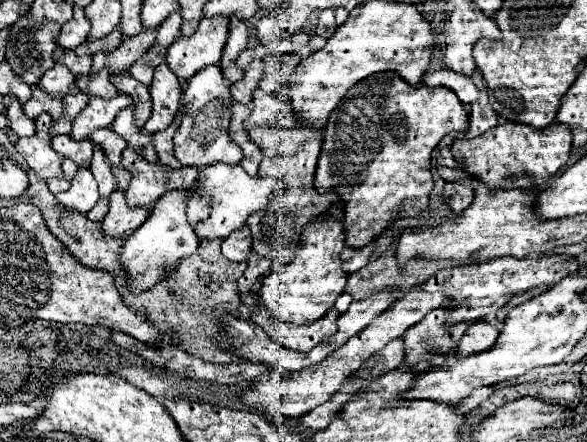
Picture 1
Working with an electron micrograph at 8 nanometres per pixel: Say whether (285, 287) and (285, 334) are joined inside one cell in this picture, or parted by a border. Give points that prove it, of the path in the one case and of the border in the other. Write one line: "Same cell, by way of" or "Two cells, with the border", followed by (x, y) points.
Two cells, with the border (257, 303), (263, 306), (264, 311), (269, 316), (275, 317), (278, 321), (299, 326), (318, 322), (333, 308)

